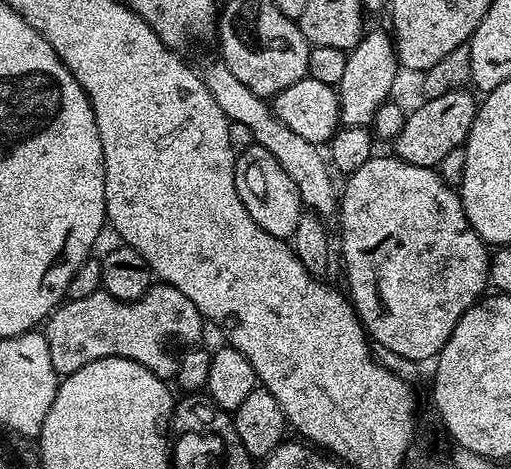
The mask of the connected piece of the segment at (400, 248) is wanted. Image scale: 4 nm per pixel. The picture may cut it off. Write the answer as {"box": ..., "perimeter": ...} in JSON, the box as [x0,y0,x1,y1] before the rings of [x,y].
{"box":[340,156,492,364],"perimeter":[[[372,156],[368,160],[368,164],[360,164],[360,168],[356,168],[356,172],[352,172],[345,179],[346,187],[341,187],[340,190],[342,262],[346,265],[346,282],[350,285],[348,297],[353,302],[354,313],[358,315],[358,320],[362,323],[363,328],[366,329],[367,335],[379,347],[391,350],[397,355],[404,356],[417,364],[423,364],[426,361],[429,363],[431,360],[437,359],[438,353],[444,348],[444,344],[448,344],[448,336],[452,336],[452,328],[456,328],[460,316],[464,316],[464,312],[468,312],[468,308],[472,308],[474,303],[487,293],[492,254],[488,249],[487,242],[475,232],[472,224],[466,219],[459,191],[455,187],[449,186],[437,169],[429,166],[408,164],[397,156],[389,156],[390,158],[378,157]]]}

